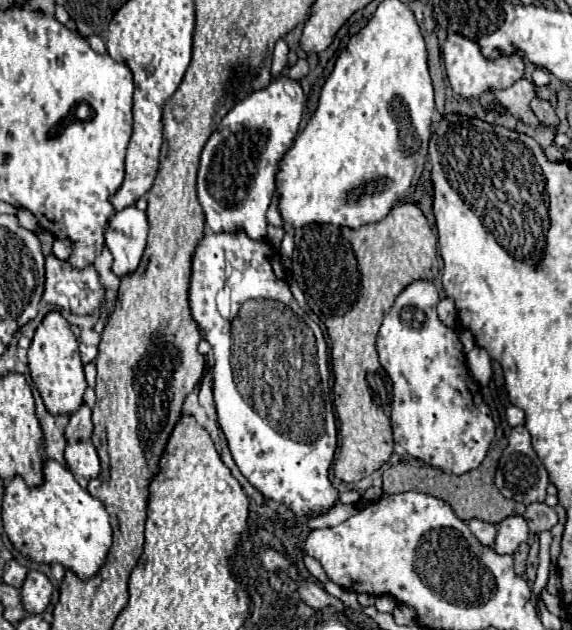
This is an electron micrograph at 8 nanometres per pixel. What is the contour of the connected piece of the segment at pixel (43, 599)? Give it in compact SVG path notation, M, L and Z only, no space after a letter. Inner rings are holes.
M31 570L21 588L23 608L29 614L41 614L49 606L51 594L53 594L53 584L49 582L49 578L37 570Z

